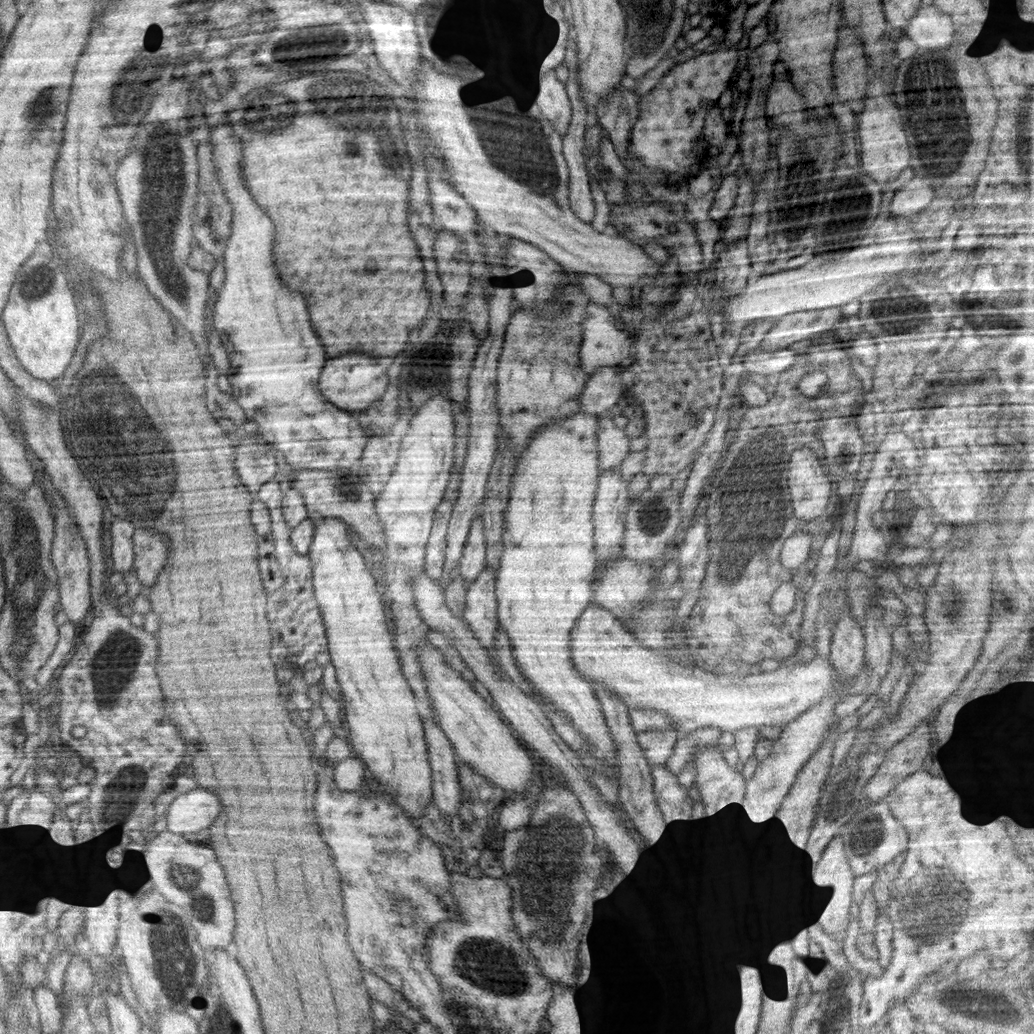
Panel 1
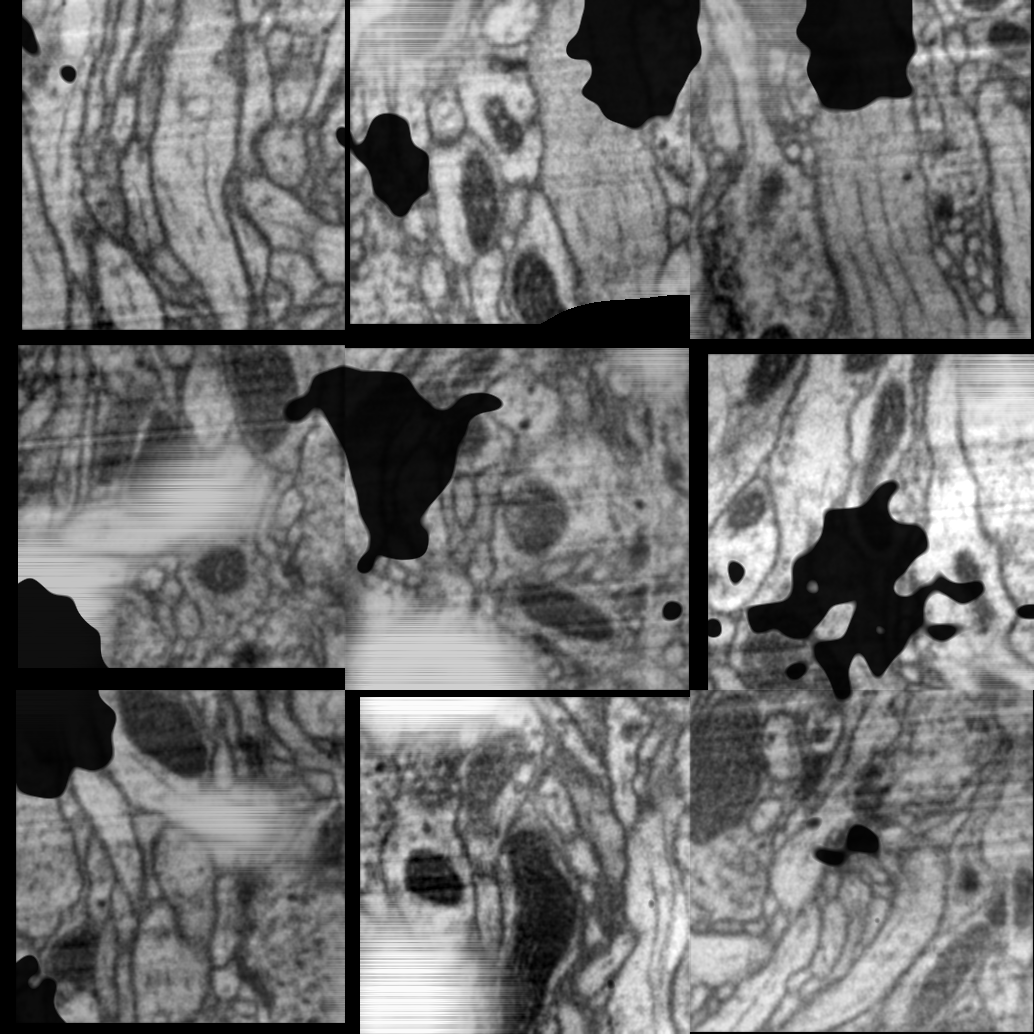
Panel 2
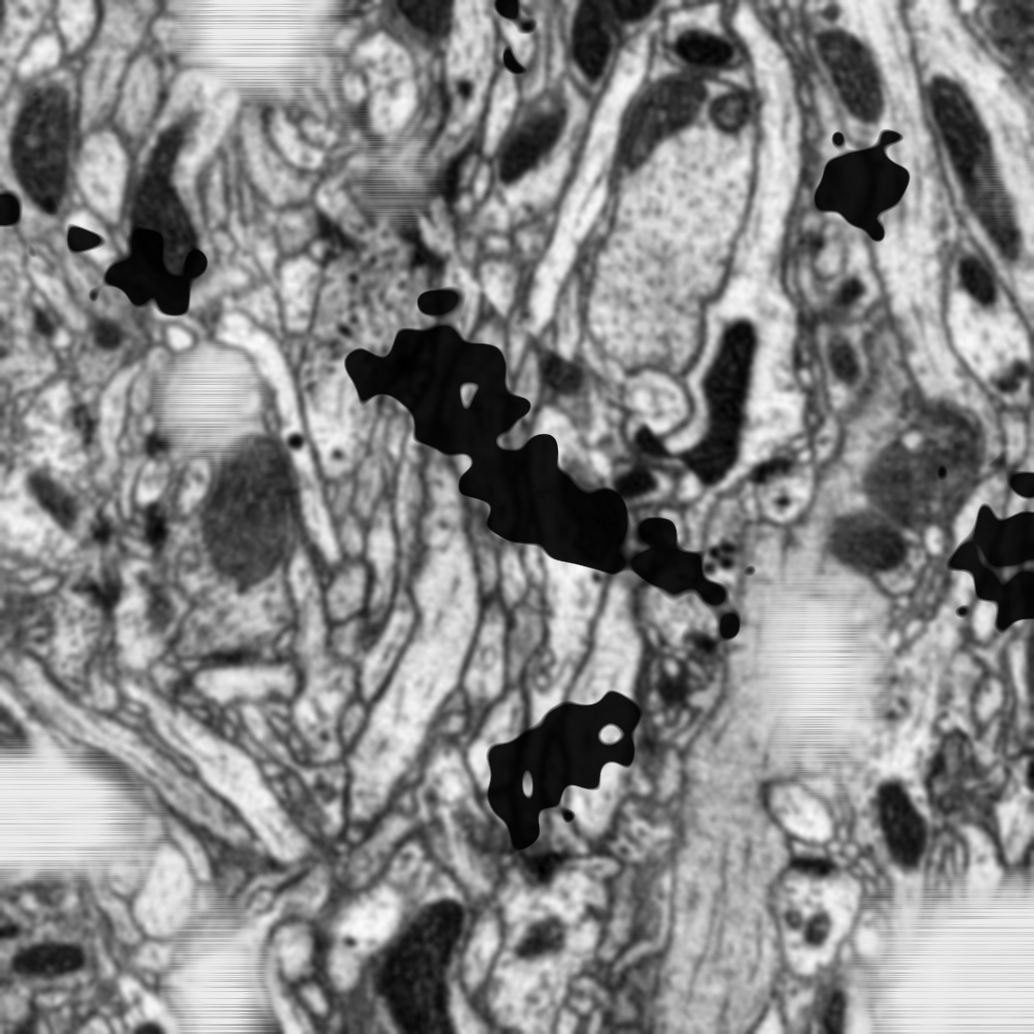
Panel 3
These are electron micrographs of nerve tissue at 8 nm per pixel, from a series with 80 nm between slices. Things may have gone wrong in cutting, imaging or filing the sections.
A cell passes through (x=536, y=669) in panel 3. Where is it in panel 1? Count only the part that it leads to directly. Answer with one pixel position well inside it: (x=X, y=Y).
(x=407, y=506)

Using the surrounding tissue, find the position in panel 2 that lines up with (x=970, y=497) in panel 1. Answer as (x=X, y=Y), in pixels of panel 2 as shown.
(x=950, y=777)

